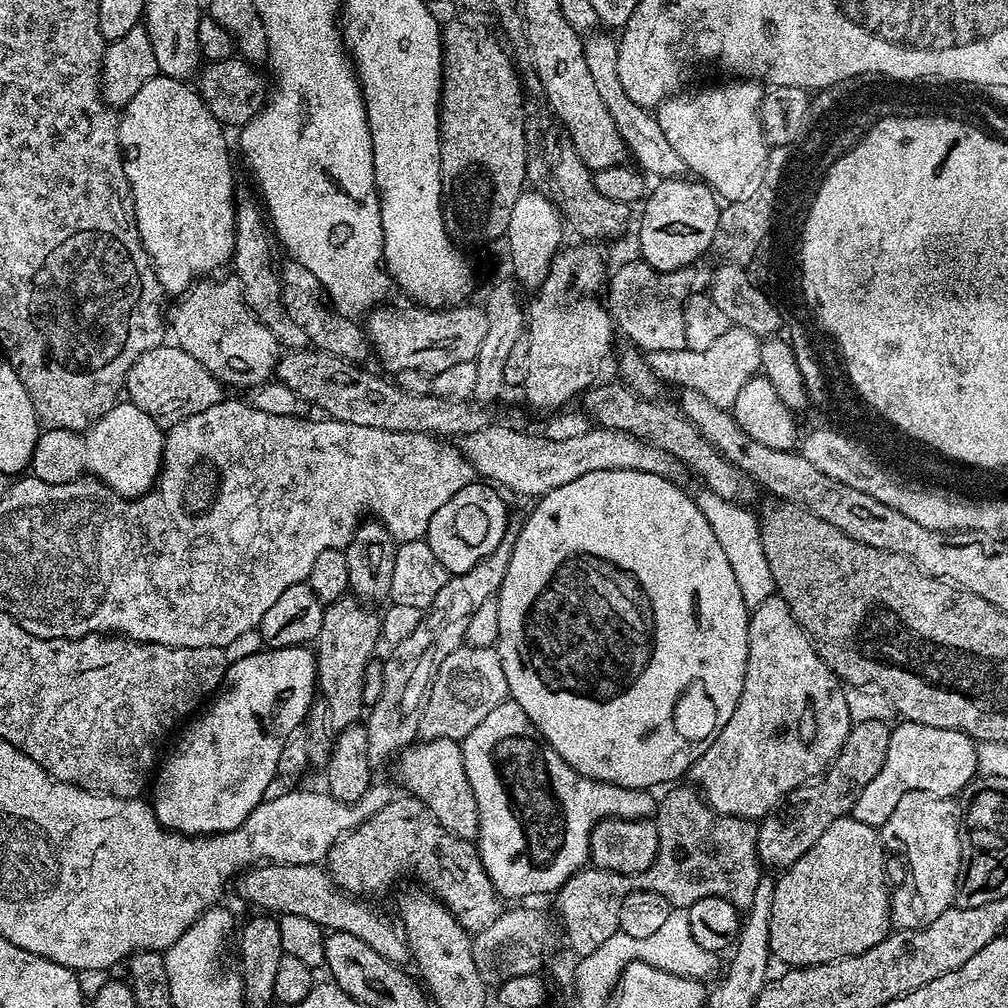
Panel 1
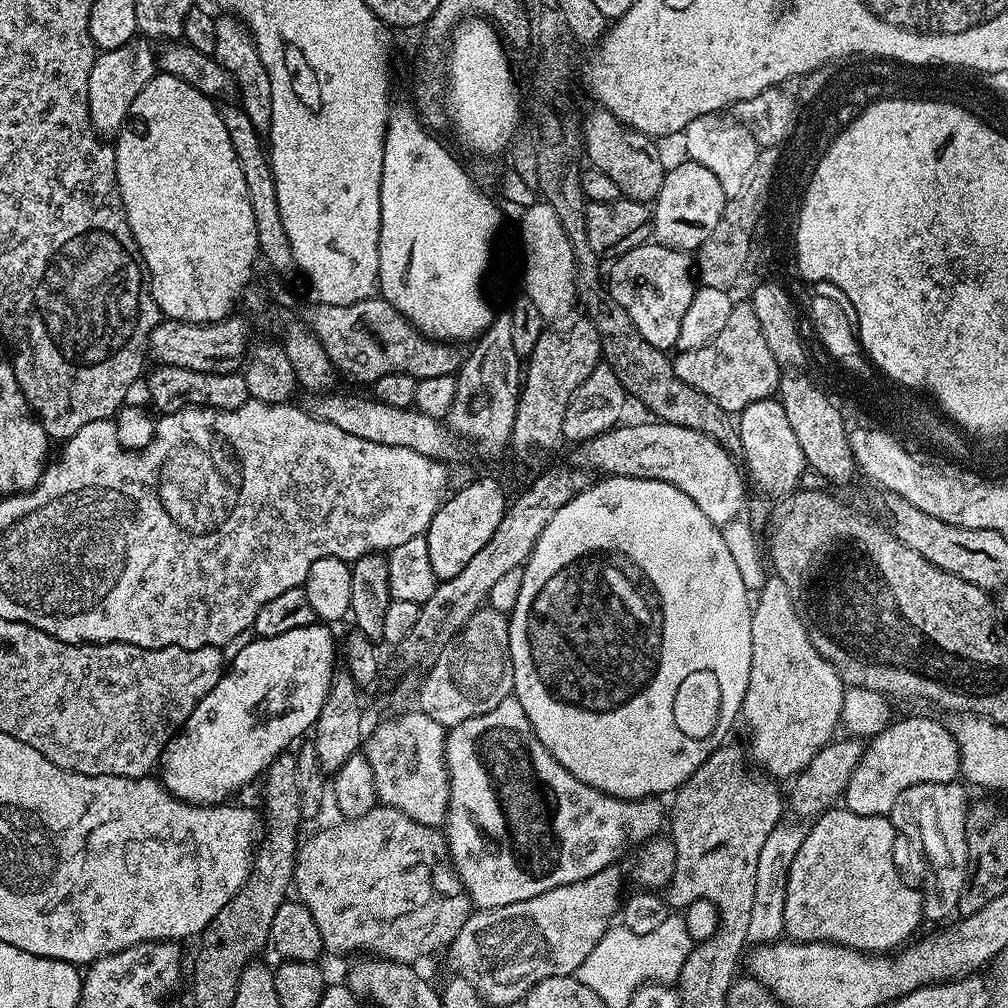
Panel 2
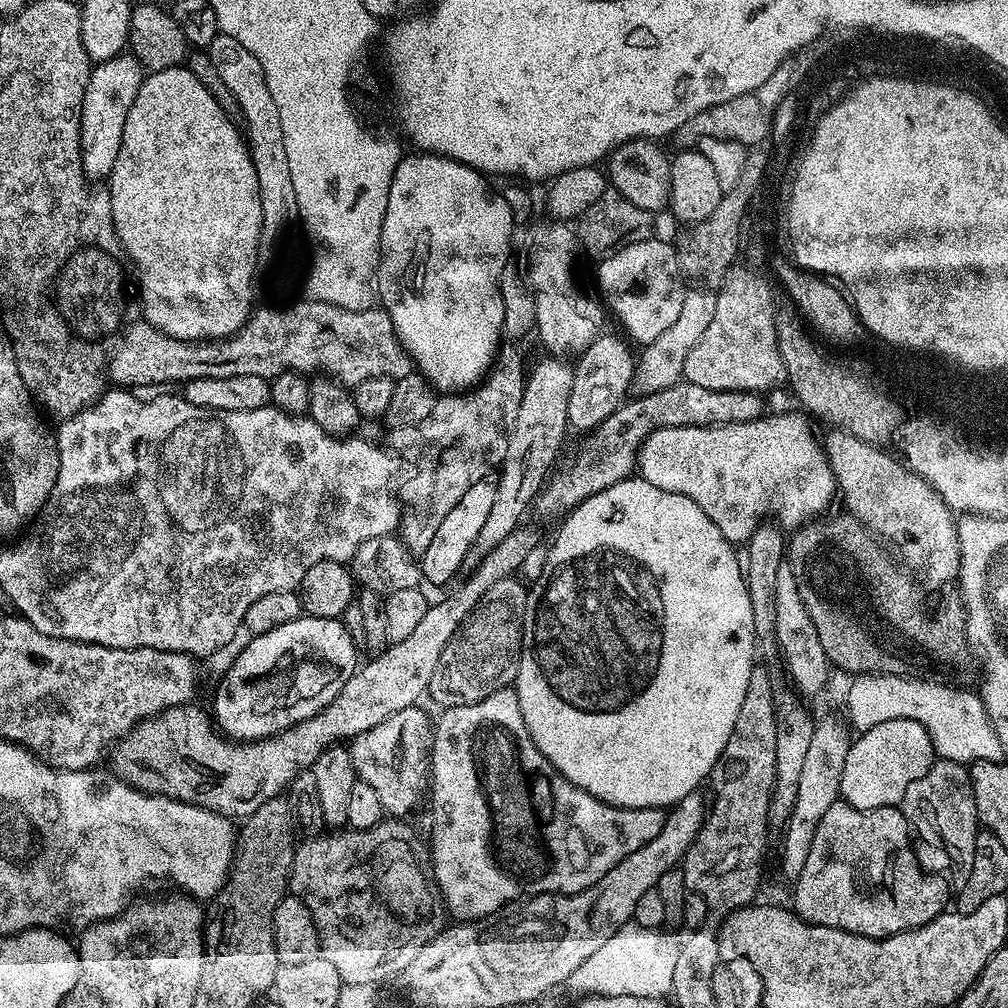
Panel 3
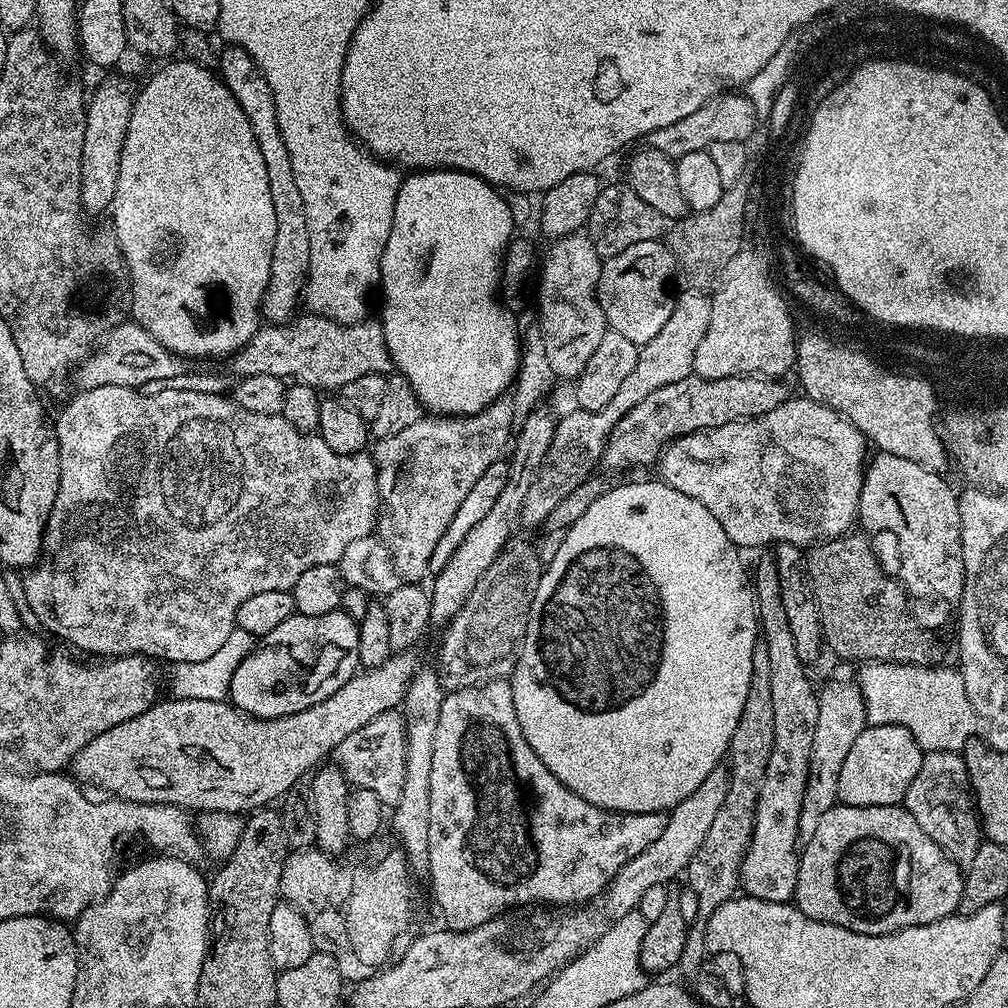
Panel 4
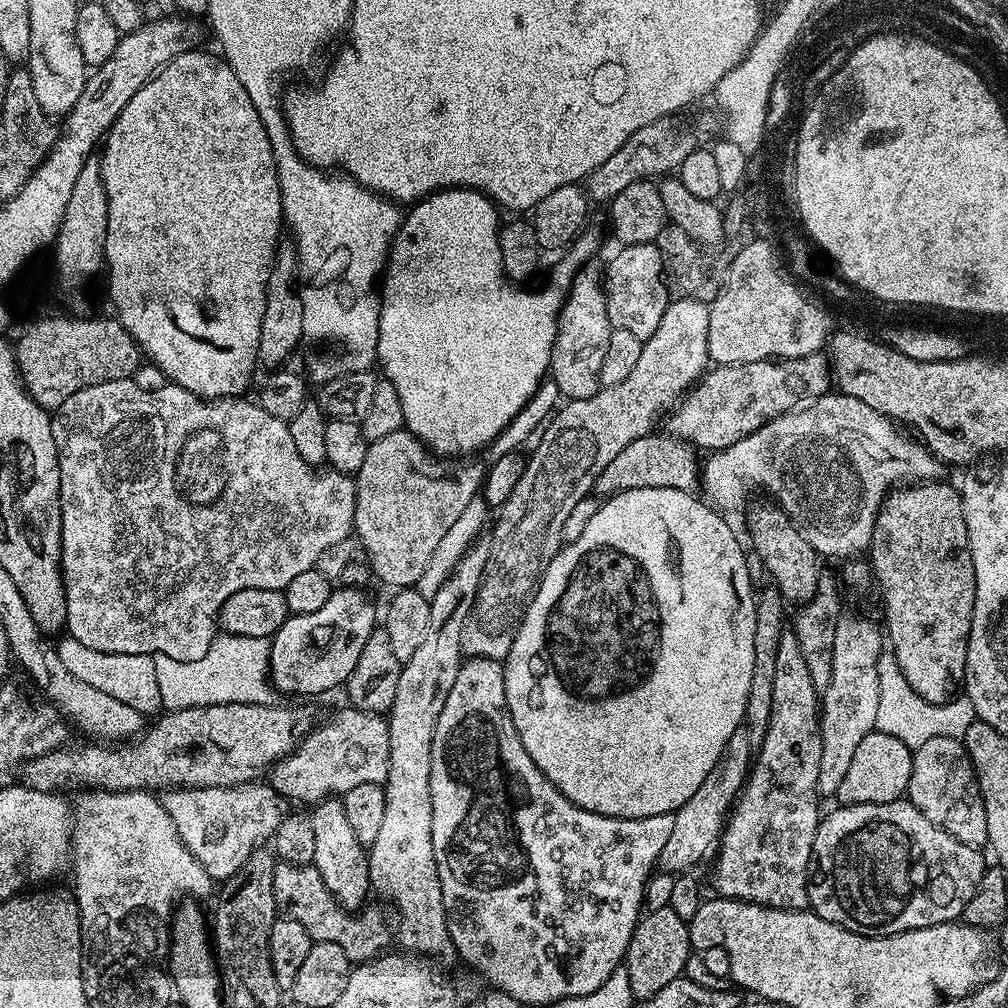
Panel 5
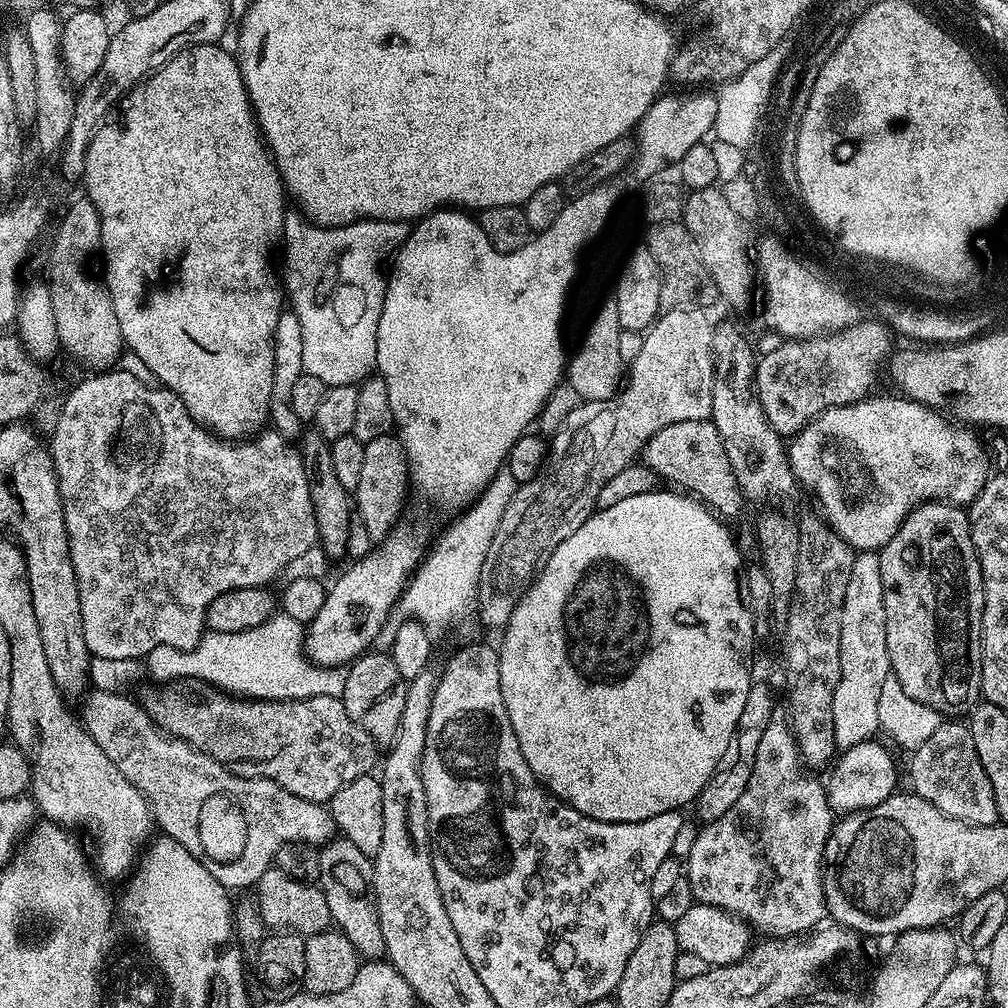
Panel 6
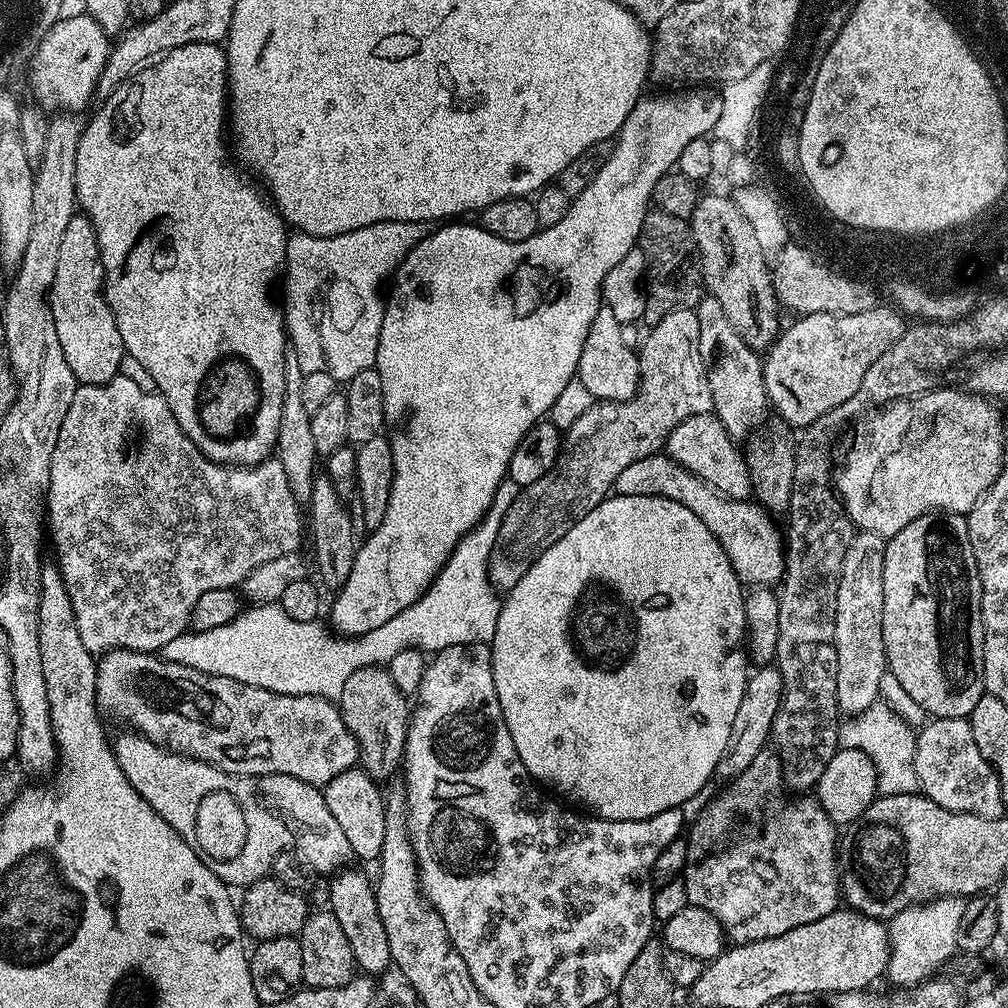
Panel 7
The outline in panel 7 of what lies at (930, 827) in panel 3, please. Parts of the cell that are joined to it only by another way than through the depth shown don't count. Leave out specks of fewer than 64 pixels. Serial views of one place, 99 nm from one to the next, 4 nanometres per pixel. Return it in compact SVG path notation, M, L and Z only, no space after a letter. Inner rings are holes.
M932 718L916 732L914 766L920 783L919 791L938 806L951 812L974 814L996 820L1005 815L1002 790L992 764L978 750L971 723L963 720Z

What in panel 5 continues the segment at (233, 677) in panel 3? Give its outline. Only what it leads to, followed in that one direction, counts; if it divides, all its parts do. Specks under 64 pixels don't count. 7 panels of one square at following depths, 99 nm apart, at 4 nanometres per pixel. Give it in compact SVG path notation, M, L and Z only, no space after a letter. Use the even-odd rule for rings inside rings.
M337 587L331 594L326 606L314 610L314 614L301 616L289 615L288 621L271 637L272 653L270 654L270 683L277 693L293 692L296 696L320 696L331 688L336 688L347 681L354 670L354 662L358 662L358 654L362 654L362 646L366 646L366 638L378 627L378 608L368 601L364 592L356 588Z

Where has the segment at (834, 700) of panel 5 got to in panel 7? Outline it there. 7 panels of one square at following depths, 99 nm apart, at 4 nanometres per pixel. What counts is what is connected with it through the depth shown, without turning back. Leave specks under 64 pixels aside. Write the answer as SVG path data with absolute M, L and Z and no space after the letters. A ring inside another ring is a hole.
M860 530L853 535L845 550L834 626L838 658L837 706L844 714L855 714L877 703L881 695L879 682L888 667L882 642L882 566L885 543L885 537Z

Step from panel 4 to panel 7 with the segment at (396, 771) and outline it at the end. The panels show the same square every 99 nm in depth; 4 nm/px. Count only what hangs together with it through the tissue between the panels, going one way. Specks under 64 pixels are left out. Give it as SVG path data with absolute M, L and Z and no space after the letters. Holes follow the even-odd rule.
M114 648L110 652L103 653L96 665L96 703L105 713L106 711L113 712L118 719L128 723L125 725L131 726L140 735L148 737L155 744L165 745L173 752L182 752L186 756L192 756L195 760L205 760L208 764L213 764L215 768L221 768L223 772L229 772L235 776L293 776L307 784L323 786L334 778L338 778L338 774L342 774L346 769L357 767L360 758L358 742L354 734L350 734L339 707L333 701L321 696L278 694L270 690L262 690L258 686L250 686L246 682L238 682L234 678L211 676L185 664L165 660L163 655L155 652L131 652L125 648Z

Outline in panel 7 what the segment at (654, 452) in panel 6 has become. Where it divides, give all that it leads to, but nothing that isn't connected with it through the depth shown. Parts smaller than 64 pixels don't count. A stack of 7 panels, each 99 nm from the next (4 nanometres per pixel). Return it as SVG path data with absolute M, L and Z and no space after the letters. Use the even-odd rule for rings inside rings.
M703 412L691 415L679 423L670 435L665 437L664 450L672 460L702 478L712 488L718 489L724 496L732 500L746 500L753 495L752 475L743 451L738 448L739 445L722 426L716 414Z

